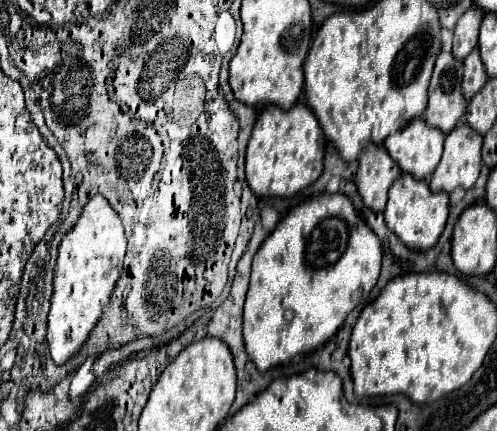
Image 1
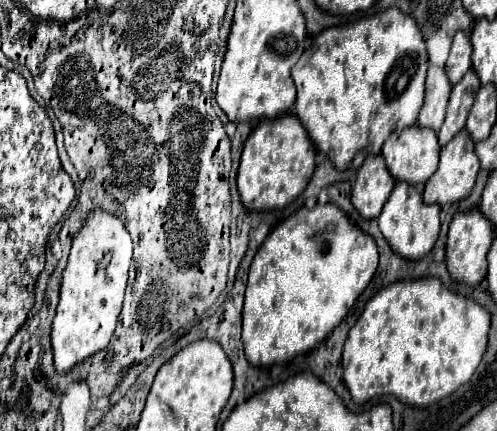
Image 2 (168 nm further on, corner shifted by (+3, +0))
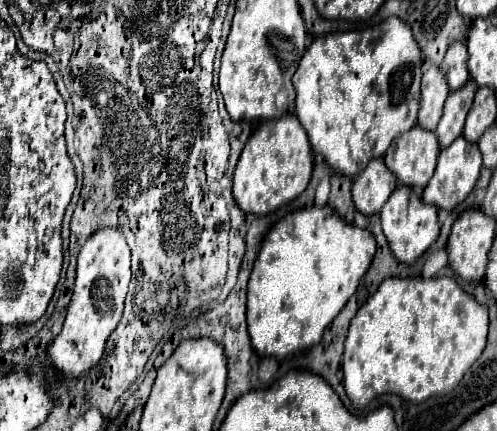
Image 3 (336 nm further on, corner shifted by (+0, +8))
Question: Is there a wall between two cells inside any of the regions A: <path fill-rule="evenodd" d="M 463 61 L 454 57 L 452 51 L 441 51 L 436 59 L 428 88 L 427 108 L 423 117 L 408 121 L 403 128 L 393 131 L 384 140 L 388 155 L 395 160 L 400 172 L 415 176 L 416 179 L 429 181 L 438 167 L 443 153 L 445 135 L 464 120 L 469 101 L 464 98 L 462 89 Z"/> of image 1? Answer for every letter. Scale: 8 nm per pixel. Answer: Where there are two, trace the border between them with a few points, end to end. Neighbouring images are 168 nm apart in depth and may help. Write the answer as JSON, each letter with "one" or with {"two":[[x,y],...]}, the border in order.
{"A":{"two":[[424,116],[428,123],[437,127],[444,135]]}}

